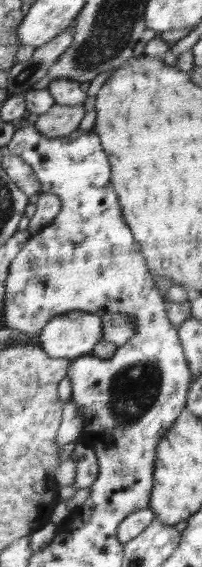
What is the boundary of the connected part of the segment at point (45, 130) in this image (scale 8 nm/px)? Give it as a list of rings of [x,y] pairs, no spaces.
[[[55,103],[47,112],[39,115],[34,125],[47,138],[67,137],[79,129],[85,113],[83,105]]]

